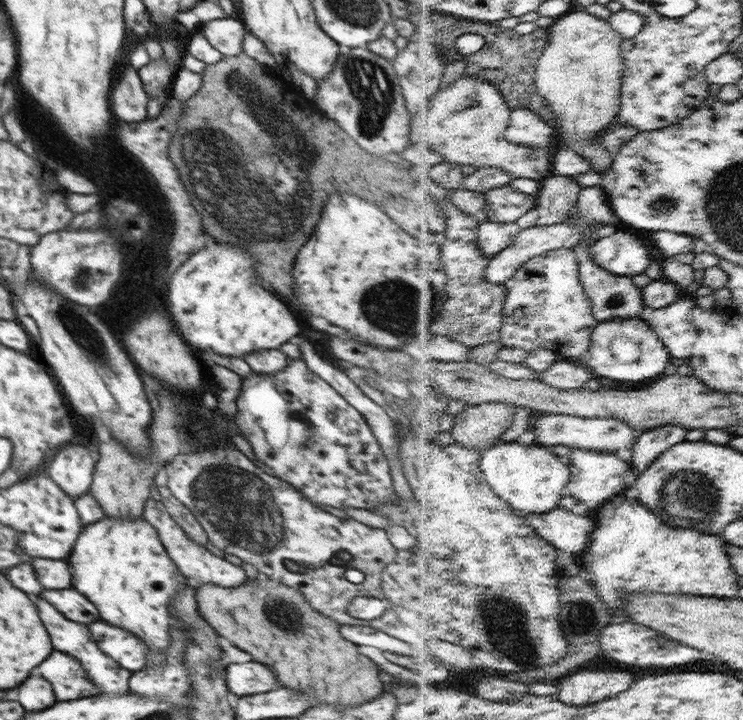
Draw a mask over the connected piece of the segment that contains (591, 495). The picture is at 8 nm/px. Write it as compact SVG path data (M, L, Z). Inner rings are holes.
M574 449L574 452L565 459L573 469L573 479L568 486L567 493L579 498L589 510L601 507L608 500L624 494L624 476L634 466L630 461L622 460L616 452L609 450Z

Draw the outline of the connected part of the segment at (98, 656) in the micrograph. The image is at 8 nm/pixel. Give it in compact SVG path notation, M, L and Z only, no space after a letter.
M38 600L36 602L38 606L38 612L40 612L40 618L42 618L42 624L46 626L50 638L52 638L52 646L54 650L60 650L60 652L68 652L70 656L74 656L82 668L86 670L90 682L94 682L100 690L100 694L126 694L128 692L128 678L130 678L130 672L126 668L120 668L110 656L104 656L96 642L90 638L90 632L84 624L74 624L72 620L66 620L64 616L58 614L58 610L54 606L50 606L46 600Z

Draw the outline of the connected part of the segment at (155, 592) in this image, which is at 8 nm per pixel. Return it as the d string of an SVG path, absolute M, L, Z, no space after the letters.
M104 518L95 522L94 524L89 524L88 526L84 526L70 551L70 558L66 558L68 560L68 564L70 564L70 572L72 572L72 586L80 592L80 594L84 594L96 608L98 608L98 612L100 612L100 618L102 620L106 620L106 622L110 622L112 626L120 626L120 628L124 628L124 630L128 630L128 632L132 632L132 634L136 634L148 648L150 648L150 652L148 652L148 656L146 656L146 660L150 662L150 664L146 664L146 666L164 666L162 662L166 662L166 654L162 654L171 643L171 636L169 633L170 623L171 623L171 611L170 604L173 601L173 598L177 595L178 589L188 583L185 576L177 569L177 566L174 564L174 561L168 556L167 550L165 546L162 544L160 540L159 534L157 530L144 518L133 518L132 520L124 520L123 518Z

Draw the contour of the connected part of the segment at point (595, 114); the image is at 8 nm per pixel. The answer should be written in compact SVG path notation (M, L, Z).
M577 9L555 20L550 26L550 33L550 46L545 50L537 66L538 92L550 103L558 117L562 143L574 150L579 150L588 160L591 160L592 171L603 172L608 176L614 172L615 154L599 140L605 136L605 132L615 124L621 114L623 79L626 74L626 53L623 49L625 38L609 20L604 20L587 10Z

